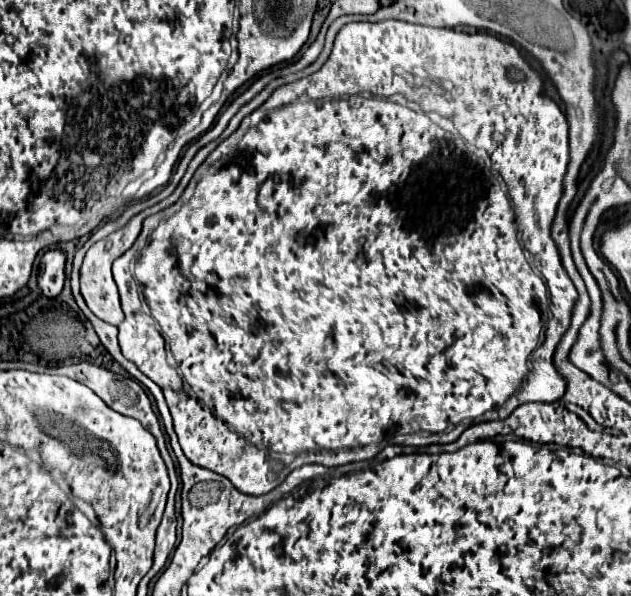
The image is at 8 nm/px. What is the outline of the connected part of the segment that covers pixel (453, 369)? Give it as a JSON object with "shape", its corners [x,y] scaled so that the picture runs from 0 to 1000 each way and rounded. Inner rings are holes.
{"shape":[[[602,35],[602,39],[548,39],[548,42],[545,42],[545,45],[542,45],[542,49],[539,49],[539,52],[536,52],[536,59],[532,59],[532,69],[529,69],[529,82],[526,82],[526,89],[523,89],[523,96],[520,96],[520,102],[517,102],[517,106],[513,106],[513,109],[510,109],[510,116],[507,116],[507,119],[504,119],[504,122],[494,122],[494,126],[491,126],[491,129],[482,129],[482,133],[472,133],[472,136],[466,136],[466,139],[456,139],[456,143],[447,143],[447,146],[441,146],[441,149],[437,149],[437,153],[434,153],[434,156],[431,156],[431,159],[428,159],[428,166],[425,166],[425,169],[422,169],[422,173],[418,173],[418,176],[412,176],[412,180],[409,180],[409,183],[406,183],[406,186],[399,186],[399,190],[396,190],[396,193],[393,193],[393,196],[387,196],[387,203],[384,203],[384,206],[380,206],[380,213],[377,213],[377,216],[374,216],[374,220],[371,220],[371,223],[368,223],[368,227],[365,227],[365,230],[361,230],[361,233],[355,233],[355,237],[352,237],[352,240],[349,240],[349,242],[347,242],[347,243],[345,243],[345,247],[344,247],[344,248],[342,248],[342,250],[341,250],[341,252],[339,252],[339,253],[336,253],[336,255],[334,255],[334,257],[333,257],[333,258],[331,258],[331,262],[330,262],[330,263],[328,263],[328,265],[326,265],[326,268],[325,268],[325,270],[323,270],[323,273],[322,273],[322,275],[320,275],[320,277],[317,277],[317,280],[315,280],[315,282],[314,282],[314,284],[312,284],[312,287],[311,287],[311,289],[309,289],[309,292],[307,292],[307,295],[306,295],[306,297],[304,297],[304,300],[303,300],[303,302],[301,302],[301,305],[300,305],[300,309],[298,309],[298,312],[296,312],[296,314],[295,314],[295,317],[293,317],[293,319],[292,319],[292,322],[290,322],[290,326],[288,326],[288,329],[287,329],[287,331],[285,331],[285,332],[284,332],[284,336],[282,336],[282,337],[281,337],[281,339],[279,339],[279,341],[276,341],[276,344],[273,344],[273,346],[271,346],[271,347],[268,347],[268,349],[263,349],[263,352],[258,352],[258,354],[254,354],[254,356],[252,356],[252,357],[247,357],[247,359],[244,359],[244,361],[239,361],[239,362],[236,362],[236,364],[233,364],[233,366],[231,366],[231,367],[230,367],[230,369],[228,369],[228,371],[227,371],[227,378],[225,378],[225,386],[223,386],[223,391],[222,391],[222,394],[220,394],[220,396],[219,396],[219,399],[217,399],[217,401],[216,401],[216,404],[214,404],[214,408],[212,408],[212,411],[209,411],[209,418],[204,418],[204,419],[203,419],[203,421],[201,421],[201,423],[198,423],[198,424],[197,424],[197,426],[195,426],[195,428],[193,428],[193,431],[189,431],[189,433],[185,433],[185,435],[184,435],[184,436],[182,436],[182,438],[181,438],[181,440],[179,440],[179,443],[177,443],[177,460],[179,460],[179,466],[181,466],[181,471],[182,471],[182,475],[184,475],[184,478],[187,478],[187,488],[190,488],[190,502],[193,502],[193,522],[197,522],[197,539],[193,539],[193,542],[190,542],[190,545],[187,545],[187,552],[190,552],[190,559],[187,559],[187,572],[190,572],[190,586],[193,586],[193,596],[197,596],[197,599],[200,599],[200,602],[203,602],[203,606],[209,606],[209,609],[212,609],[212,612],[216,612],[216,616],[219,616],[219,619],[222,619],[222,622],[225,622],[225,626],[228,626],[228,629],[231,629],[231,633],[238,633],[238,636],[241,636],[241,639],[244,639],[244,643],[247,643],[247,646],[250,646],[250,649],[254,649],[254,653],[257,653],[257,656],[260,656],[260,666],[263,666],[263,676],[266,676],[266,686],[269,686],[269,693],[273,693],[273,703],[276,703],[276,723],[279,723],[279,730],[282,730],[282,737],[285,737],[285,750],[288,750],[288,757],[292,757],[292,763],[295,763],[295,767],[298,767],[298,770],[301,770],[301,773],[304,773],[304,777],[307,777],[307,780],[314,780],[314,784],[323,784],[323,787],[333,787],[333,790],[342,790],[342,794],[345,794],[345,797],[355,797],[355,800],[358,800],[358,804],[365,804],[365,807],[368,807],[368,814],[371,814],[371,817],[374,817],[374,820],[377,820],[377,824],[380,824],[380,827],[393,827],[393,831],[418,831],[418,827],[425,827],[425,824],[431,824],[431,820],[434,820],[434,817],[441,817],[441,814],[444,814],[444,810],[447,810],[447,807],[450,807],[450,804],[453,804],[453,797],[456,797],[456,794],[460,794],[460,790],[463,790],[463,787],[469,787],[469,784],[479,784],[479,780],[485,780],[485,777],[504,777],[504,780],[513,780],[513,784],[532,784],[532,780],[548,780],[548,777],[558,777],[558,775],[567,775],[567,773],[577,773],[577,772],[585,772],[585,770],[590,770],[590,768],[593,768],[593,763],[599,763],[599,760],[601,760],[601,758],[602,758],[602,753],[604,753],[604,750],[605,750],[605,748],[602,748],[602,747],[599,747],[599,743],[609,743],[609,740],[615,740],[615,737],[621,737],[621,733],[624,733],[624,737],[621,737],[621,743],[637,743],[637,747],[685,747],[685,743],[716,743],[716,740],[723,740],[723,737],[726,737],[726,730],[729,730],[729,727],[732,727],[732,723],[735,723],[735,720],[739,720],[739,716],[735,716],[735,713],[726,713],[726,710],[732,710],[732,706],[739,706],[739,703],[742,703],[742,706],[758,706],[758,703],[761,703],[761,700],[764,700],[764,696],[767,696],[767,693],[770,693],[770,696],[767,696],[767,700],[772,700],[772,701],[773,701],[773,698],[775,698],[775,701],[777,701],[777,696],[778,696],[778,706],[780,706],[780,705],[797,705],[797,703],[800,703],[800,701],[803,701],[803,700],[805,700],[805,698],[807,698],[807,696],[808,696],[808,695],[810,695],[810,693],[811,693],[811,690],[815,690],[815,686],[818,686],[818,683],[821,683],[821,680],[827,680],[827,676],[837,676],[837,673],[853,673],[853,676],[878,676],[878,673],[884,673],[884,669],[887,669],[887,666],[891,666],[891,663],[894,663],[894,659],[897,659],[897,636],[894,636],[894,633],[891,633],[891,629],[887,629],[887,622],[884,622],[884,619],[881,619],[881,612],[878,612],[878,592],[881,592],[881,582],[884,582],[884,576],[887,576],[887,569],[891,569],[891,565],[894,565],[894,559],[897,559],[897,555],[900,555],[900,549],[903,549],[903,532],[906,532],[906,515],[910,515],[910,508],[913,508],[913,502],[916,502],[916,488],[913,488],[913,482],[910,482],[910,475],[906,475],[906,468],[903,468],[903,465],[900,465],[900,458],[897,458],[897,451],[894,451],[894,448],[891,448],[891,438],[887,438],[887,424],[884,424],[884,414],[881,414],[881,408],[878,408],[878,401],[875,401],[875,394],[872,394],[872,381],[875,381],[875,371],[878,371],[878,361],[881,361],[881,344],[884,344],[884,337],[887,337],[887,331],[891,331],[891,317],[894,317],[894,294],[897,294],[897,280],[900,280],[900,206],[897,206],[897,196],[894,196],[894,193],[891,193],[891,186],[887,186],[887,180],[884,180],[884,176],[881,176],[881,173],[878,173],[878,169],[875,169],[875,166],[872,166],[872,163],[868,163],[868,159],[862,159],[862,133],[859,133],[859,126],[856,126],[856,122],[853,122],[853,119],[849,119],[849,116],[843,116],[843,112],[840,112],[840,109],[837,109],[837,102],[834,102],[834,99],[830,99],[830,96],[827,96],[827,92],[824,92],[824,86],[821,86],[821,82],[818,82],[818,79],[815,79],[815,76],[811,76],[811,72],[802,72],[802,69],[792,69],[792,65],[789,65],[789,62],[783,62],[783,59],[777,59],[777,55],[764,55],[764,52],[758,52],[758,55],[735,55],[735,52],[723,52],[723,49],[704,49],[704,45],[678,45],[678,42],[656,42],[656,39],[643,39],[643,35]],[[209,438],[216,438],[216,445],[212,445],[212,465],[216,465],[216,471],[219,471],[219,478],[222,478],[222,492],[225,492],[225,518],[222,518],[222,492],[216,492],[216,471],[209,471]],[[834,629],[837,629],[837,636],[834,636],[834,643],[830,643],[830,646],[827,646],[827,649],[824,649],[824,646],[821,646],[821,639],[830,639],[830,633],[834,633]],[[583,666],[590,666],[590,743],[596,743],[596,748],[594,748],[594,747],[583,747]],[[469,757],[472,757],[472,760],[479,760],[479,757],[482,757],[482,760],[485,760],[485,757],[488,757],[488,760],[494,760],[494,757],[498,757],[498,760],[507,760],[507,767],[463,767],[463,773],[460,773],[460,777],[450,777],[450,773],[444,773],[444,770],[441,770],[441,767],[437,767],[437,770],[434,770],[434,767],[428,767],[428,760],[469,760]]]}

